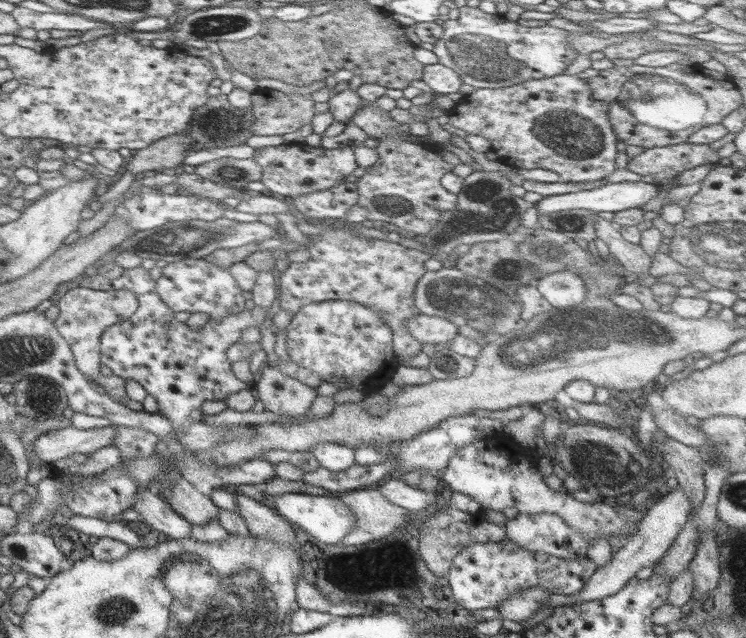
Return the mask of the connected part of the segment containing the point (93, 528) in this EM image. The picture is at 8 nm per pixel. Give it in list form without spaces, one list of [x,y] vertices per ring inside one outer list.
[[[71,515],[69,520],[66,521],[68,526],[73,530],[83,532],[85,536],[93,536],[95,538],[111,538],[123,542],[129,546],[130,550],[137,550],[137,548],[144,548],[141,543],[141,537],[133,530],[123,526],[124,522],[117,521],[104,521],[100,518],[91,518],[83,515]]]

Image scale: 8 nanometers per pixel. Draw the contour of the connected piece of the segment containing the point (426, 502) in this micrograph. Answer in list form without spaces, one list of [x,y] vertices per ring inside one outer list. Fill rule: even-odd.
[[[401,478],[390,479],[376,490],[383,494],[383,498],[387,498],[387,502],[391,502],[395,506],[401,506],[408,512],[419,512],[422,508],[436,504],[437,490],[423,492],[415,486],[407,486]]]

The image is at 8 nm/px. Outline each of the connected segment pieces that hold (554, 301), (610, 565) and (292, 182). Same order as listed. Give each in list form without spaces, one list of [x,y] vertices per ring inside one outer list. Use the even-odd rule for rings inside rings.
[[[573,271],[557,272],[557,274],[551,272],[551,276],[545,276],[534,284],[537,284],[535,287],[553,307],[554,312],[559,308],[561,310],[574,308],[587,291],[585,282]]]
[[[676,487],[669,490],[666,495],[657,499],[657,501],[645,512],[645,515],[639,521],[639,527],[635,533],[623,539],[622,546],[612,554],[611,560],[605,566],[597,567],[596,572],[587,580],[580,592],[571,595],[575,603],[585,603],[588,601],[601,601],[608,595],[616,594],[625,583],[635,577],[635,572],[640,568],[653,568],[655,564],[661,561],[666,554],[666,550],[675,540],[677,533],[685,524],[687,515],[691,510],[691,503],[685,497],[685,493]]]
[[[291,143],[255,149],[252,158],[261,168],[260,182],[265,190],[293,198],[297,195],[329,189],[343,182],[345,177],[351,175],[353,170],[357,168],[355,155],[350,146],[331,149],[331,156],[326,156],[325,153],[326,150],[329,152],[329,149],[324,149],[323,152],[323,148],[317,148],[320,149],[320,153],[315,155],[301,150]]]

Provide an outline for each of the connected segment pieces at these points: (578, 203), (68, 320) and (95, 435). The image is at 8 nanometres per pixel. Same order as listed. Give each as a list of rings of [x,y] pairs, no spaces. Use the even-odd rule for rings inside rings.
[[[643,181],[637,182],[618,182],[618,183],[605,183],[603,186],[591,188],[591,190],[579,190],[577,192],[567,192],[565,194],[555,194],[553,196],[542,197],[539,201],[535,202],[535,210],[537,215],[547,215],[549,212],[557,210],[588,210],[592,213],[598,212],[612,212],[616,213],[621,210],[640,207],[651,198],[655,198],[659,190],[659,186],[654,182],[646,183]]]
[[[77,286],[67,290],[57,300],[59,314],[53,322],[54,327],[69,345],[78,372],[89,383],[100,376],[99,345],[101,333],[105,328],[129,319],[137,310],[137,306],[135,293],[127,289],[101,291]]]
[[[73,426],[41,433],[32,443],[34,455],[40,458],[44,464],[71,457],[72,454],[91,454],[99,448],[113,443],[115,427],[91,428],[79,430]]]

